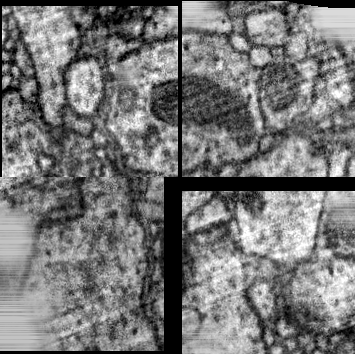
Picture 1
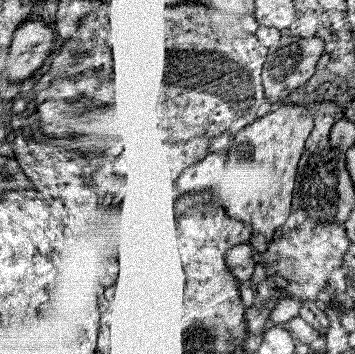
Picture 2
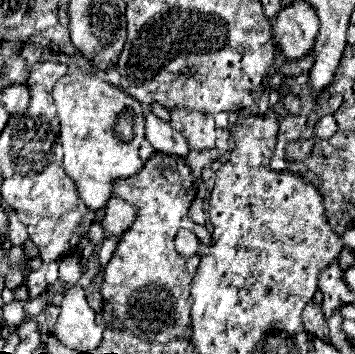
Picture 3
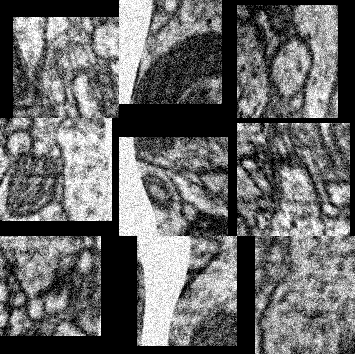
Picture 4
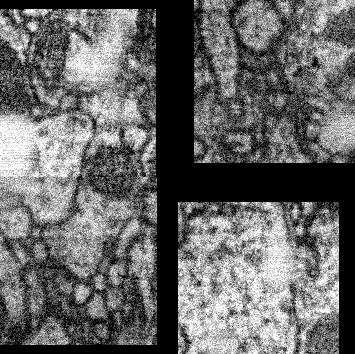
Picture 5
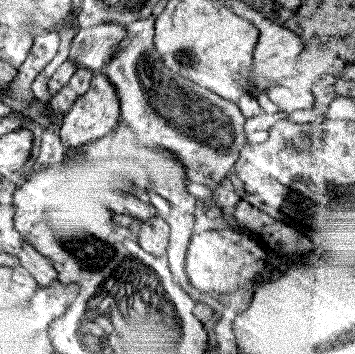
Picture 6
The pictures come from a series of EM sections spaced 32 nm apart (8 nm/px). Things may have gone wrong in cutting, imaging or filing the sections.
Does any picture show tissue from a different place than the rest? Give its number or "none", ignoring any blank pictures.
6

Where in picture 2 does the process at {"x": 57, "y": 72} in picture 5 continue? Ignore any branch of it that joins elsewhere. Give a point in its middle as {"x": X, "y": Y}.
{"x": 291, "y": 62}

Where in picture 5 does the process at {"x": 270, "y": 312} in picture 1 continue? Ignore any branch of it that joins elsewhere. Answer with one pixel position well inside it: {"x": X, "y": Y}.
{"x": 15, "y": 225}

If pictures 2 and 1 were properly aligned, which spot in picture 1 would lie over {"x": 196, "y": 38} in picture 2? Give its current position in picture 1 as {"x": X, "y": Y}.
{"x": 190, "y": 64}

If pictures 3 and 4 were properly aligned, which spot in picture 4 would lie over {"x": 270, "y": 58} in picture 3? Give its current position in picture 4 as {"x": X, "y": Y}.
{"x": 268, "y": 94}

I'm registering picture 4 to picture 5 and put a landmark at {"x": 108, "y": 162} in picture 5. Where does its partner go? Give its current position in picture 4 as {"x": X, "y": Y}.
{"x": 40, "y": 166}

